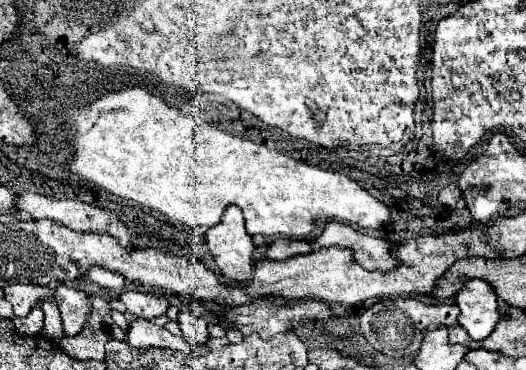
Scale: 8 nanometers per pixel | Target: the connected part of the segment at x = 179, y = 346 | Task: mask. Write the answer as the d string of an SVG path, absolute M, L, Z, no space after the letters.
M136 318L130 324L130 330L126 334L126 342L132 348L140 348L140 350L148 350L148 348L168 348L168 350L182 350L188 354L198 354L202 348L190 348L186 344L186 340L172 336L164 326L156 326L144 318Z

